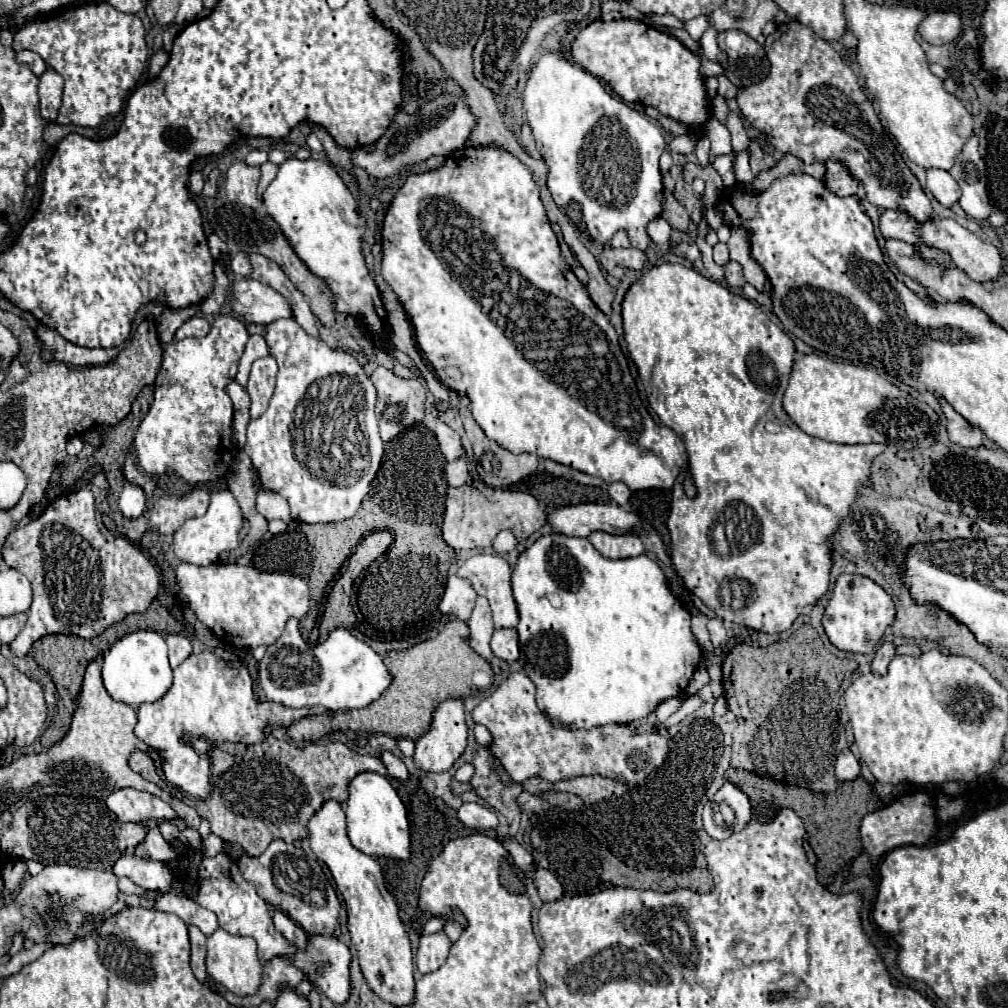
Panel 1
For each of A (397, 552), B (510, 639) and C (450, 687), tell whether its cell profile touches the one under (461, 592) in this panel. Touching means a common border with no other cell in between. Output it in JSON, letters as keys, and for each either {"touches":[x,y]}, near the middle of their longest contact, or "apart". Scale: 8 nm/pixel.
{"A":{"touches":[442,597]},"B":"apart","C":{"touches":[457,618]}}

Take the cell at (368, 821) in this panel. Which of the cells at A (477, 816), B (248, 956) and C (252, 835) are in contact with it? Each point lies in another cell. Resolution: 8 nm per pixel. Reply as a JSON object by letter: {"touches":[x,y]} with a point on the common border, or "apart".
{"A":"apart","B":"apart","C":{"touches":[357,774]}}

